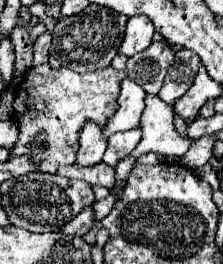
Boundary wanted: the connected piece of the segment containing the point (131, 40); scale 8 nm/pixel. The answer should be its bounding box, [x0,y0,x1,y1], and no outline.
[119,16,155,56]

